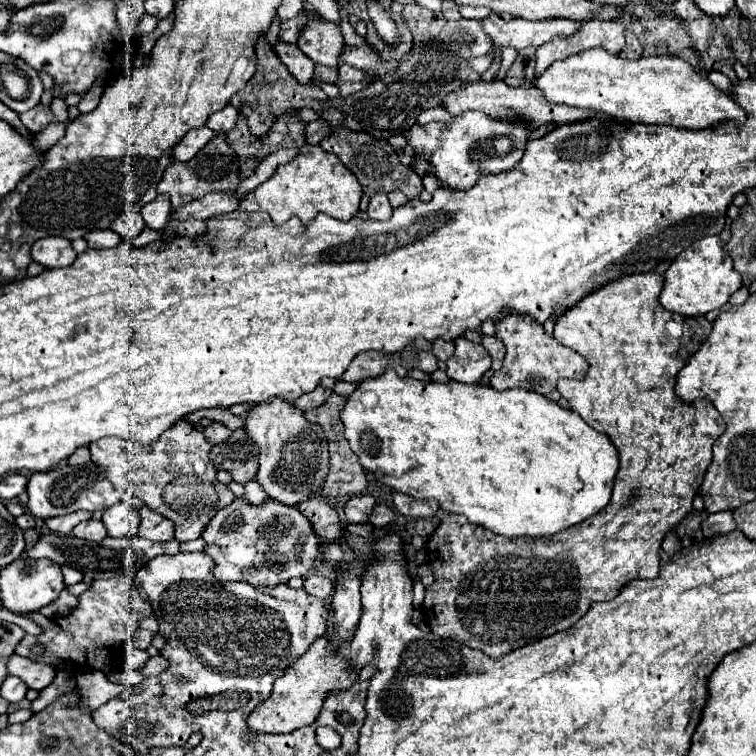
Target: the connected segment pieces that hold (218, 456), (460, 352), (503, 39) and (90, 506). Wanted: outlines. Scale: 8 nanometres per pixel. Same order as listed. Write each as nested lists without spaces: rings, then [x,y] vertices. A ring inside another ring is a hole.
[[[244,430],[232,432],[230,440],[212,448],[212,460],[218,470],[232,474],[232,480],[246,484],[258,470],[258,446],[244,434]]]
[[[462,336],[454,340],[454,344],[456,344],[456,352],[446,362],[448,378],[466,384],[480,382],[484,372],[490,370],[490,362],[492,362],[490,354],[480,344],[472,344]]]
[[[490,14],[488,18],[480,20],[484,32],[492,38],[494,46],[506,48],[512,46],[516,50],[528,48],[528,46],[542,46],[544,42],[552,40],[556,34],[560,36],[572,36],[578,28],[580,22],[574,20],[538,20],[530,22],[524,18],[512,18],[504,20],[496,14]]]
[[[64,464],[48,472],[34,472],[28,480],[26,492],[28,492],[28,504],[26,504],[28,512],[40,520],[46,520],[52,516],[64,516],[76,510],[88,510],[88,512],[106,510],[122,500],[122,494],[108,480],[108,476],[104,474],[104,468],[96,464],[88,464],[82,468]]]

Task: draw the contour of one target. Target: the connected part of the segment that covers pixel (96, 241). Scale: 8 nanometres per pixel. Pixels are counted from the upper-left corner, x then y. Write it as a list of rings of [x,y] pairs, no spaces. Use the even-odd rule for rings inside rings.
[[[110,228],[94,230],[94,232],[86,234],[84,238],[86,238],[90,248],[114,248],[114,246],[118,246],[122,242],[122,238],[114,230],[110,230]]]

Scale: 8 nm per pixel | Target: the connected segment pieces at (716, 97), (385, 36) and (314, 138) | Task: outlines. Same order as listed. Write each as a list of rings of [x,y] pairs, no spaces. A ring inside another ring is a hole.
[[[590,48],[554,62],[542,76],[532,78],[530,84],[540,88],[552,104],[590,108],[626,122],[672,124],[678,128],[700,130],[724,120],[746,120],[746,112],[726,92],[716,90],[706,76],[698,74],[678,56],[628,60],[606,52],[604,48]]]
[[[370,2],[370,4],[368,4],[368,14],[370,14],[370,18],[372,18],[372,22],[374,22],[376,30],[378,30],[378,36],[380,36],[386,44],[394,46],[394,44],[400,40],[400,32],[398,32],[398,28],[396,28],[394,20],[390,18],[390,14],[388,14],[380,4],[376,4],[376,2]]]
[[[318,118],[316,122],[310,122],[306,126],[306,140],[308,144],[320,144],[322,138],[326,138],[330,134],[330,124],[326,124],[326,120]]]

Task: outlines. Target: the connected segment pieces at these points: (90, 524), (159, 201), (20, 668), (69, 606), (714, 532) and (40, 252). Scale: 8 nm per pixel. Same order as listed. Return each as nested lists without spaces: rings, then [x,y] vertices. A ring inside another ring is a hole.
[[[88,520],[88,522],[80,522],[74,530],[72,530],[74,536],[78,538],[86,538],[86,540],[102,540],[106,538],[106,528],[102,522],[96,522],[96,520]]]
[[[160,194],[156,200],[152,200],[150,204],[146,204],[146,206],[140,210],[140,214],[142,214],[142,218],[144,218],[144,222],[146,222],[148,228],[152,228],[152,230],[162,230],[162,228],[166,226],[166,218],[168,218],[170,210],[172,210],[172,206],[170,206],[170,196]]]
[[[18,654],[10,656],[6,666],[8,666],[8,674],[10,676],[18,676],[28,688],[34,688],[34,690],[46,688],[54,680],[54,674],[56,674],[54,666],[48,666],[48,664],[42,664],[42,662],[34,662],[34,660],[22,658]]]
[[[64,588],[64,592],[58,596],[58,600],[54,600],[52,604],[48,604],[40,612],[44,616],[50,616],[50,618],[52,616],[64,616],[64,614],[70,614],[76,608],[76,602],[78,602],[78,598],[72,596],[72,594],[68,594],[68,590]]]
[[[716,512],[716,514],[708,514],[702,520],[702,532],[706,538],[710,536],[718,536],[718,534],[728,534],[736,528],[736,522],[732,518],[732,512]]]
[[[48,236],[42,240],[36,240],[32,246],[32,258],[40,262],[44,268],[62,268],[70,266],[76,260],[76,252],[72,248],[72,242],[62,236]]]

